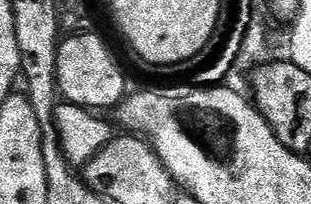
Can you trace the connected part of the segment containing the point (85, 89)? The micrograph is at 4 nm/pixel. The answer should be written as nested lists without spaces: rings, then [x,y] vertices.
[[[73,33],[69,40],[57,48],[57,85],[64,102],[74,103],[80,107],[101,109],[97,107],[116,108],[126,98],[125,75],[117,68],[111,52],[97,35]]]

